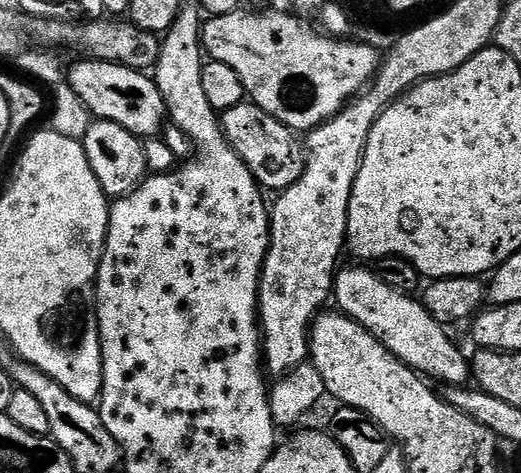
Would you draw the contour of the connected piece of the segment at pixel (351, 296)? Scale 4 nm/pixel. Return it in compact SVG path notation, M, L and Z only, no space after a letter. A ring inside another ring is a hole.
M366 266L354 267L358 268L343 267L334 277L332 296L335 301L338 299L337 307L364 326L364 330L376 337L397 360L423 377L431 381L443 380L446 386L465 385L471 379L472 364L446 333L449 332L447 325L436 321L421 299L408 292L392 290L388 282L380 279L377 271L370 269L369 272Z

